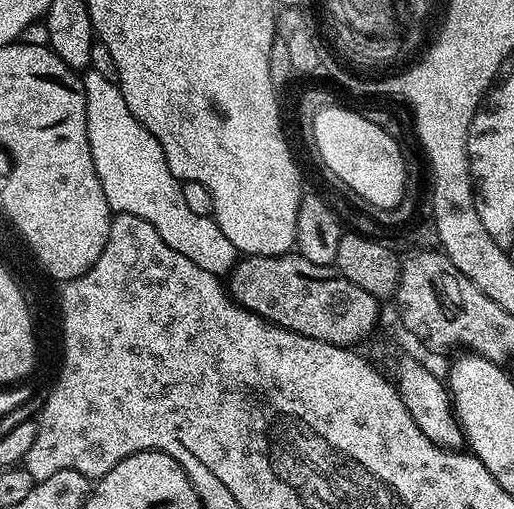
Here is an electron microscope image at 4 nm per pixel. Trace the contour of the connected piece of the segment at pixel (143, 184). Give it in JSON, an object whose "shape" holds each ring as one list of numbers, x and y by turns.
{"shape":[[94,70,87,74,83,93,89,150,93,154,97,178,101,178,101,190,105,190,112,213,124,212,145,218,145,222,161,234,165,246,173,246,177,254,185,254,185,258,201,266,201,270,209,270,209,274,220,278,226,277,241,253,234,248,233,242,229,242,229,238,225,238,214,219,193,214,193,210,185,206,181,182,169,170,157,138,153,138,153,134,149,134,149,130,133,118,129,106,125,106,118,83]]}

